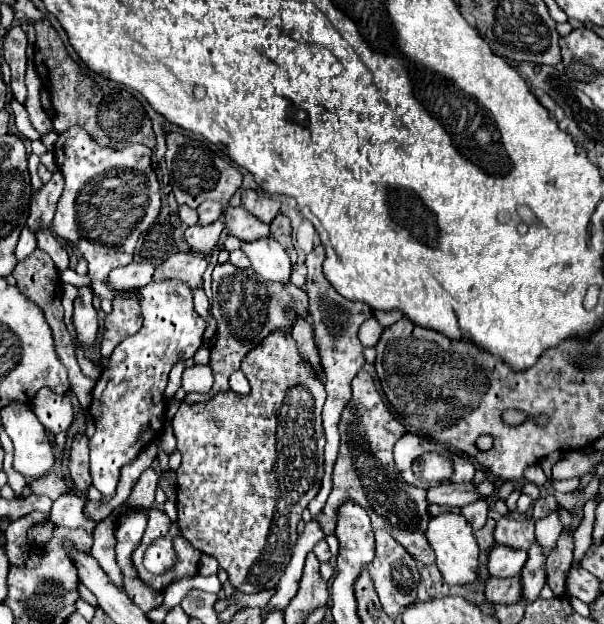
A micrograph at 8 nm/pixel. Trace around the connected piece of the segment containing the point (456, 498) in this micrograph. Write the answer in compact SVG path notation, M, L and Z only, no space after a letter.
M441 483L441 485L435 485L435 487L429 487L427 489L427 501L429 503L449 505L449 507L469 505L469 503L477 501L477 497L481 497L481 495L475 493L473 483L465 483L465 485Z

